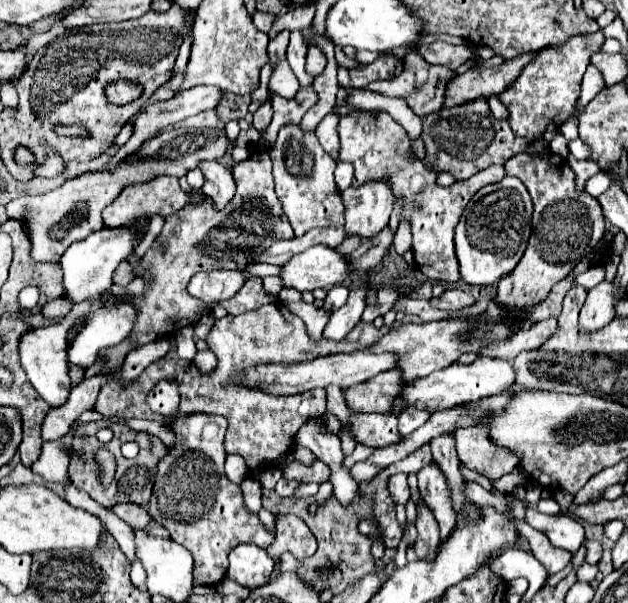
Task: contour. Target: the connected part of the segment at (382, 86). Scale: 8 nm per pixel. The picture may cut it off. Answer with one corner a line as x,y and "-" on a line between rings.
409,52
405,56
405,70
391,78
391,80
377,80
377,82
371,82
369,86
365,86
367,90
371,92
379,92
379,94
385,94
385,96
393,96
393,98
403,98
407,102
407,106
417,114
417,116
427,116
431,112
437,112
441,106
443,106
443,100
445,100
445,82
449,82
451,78
455,76
453,70
445,68
445,66
431,66
427,64
419,52

